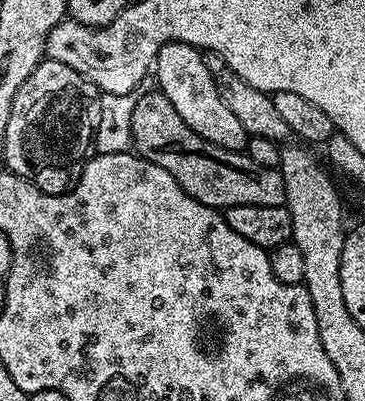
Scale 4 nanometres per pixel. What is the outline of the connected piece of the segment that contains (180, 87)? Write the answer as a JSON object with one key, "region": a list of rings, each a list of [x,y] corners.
{"region":[[[170,41],[158,48],[158,55],[154,59],[153,68],[158,69],[157,88],[176,107],[176,115],[196,131],[204,139],[216,143],[225,149],[242,151],[246,148],[248,134],[246,128],[228,111],[224,99],[220,99],[220,91],[212,79],[212,71],[208,71],[203,50],[183,41]]]}

